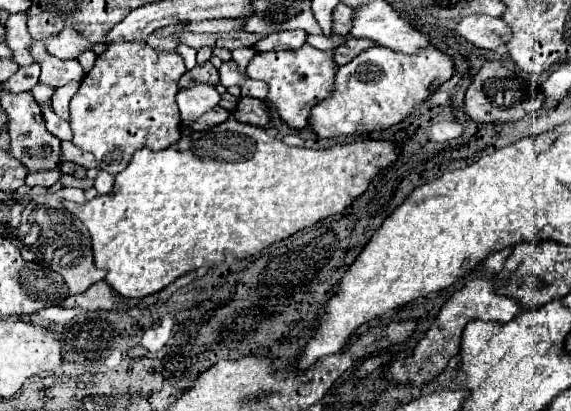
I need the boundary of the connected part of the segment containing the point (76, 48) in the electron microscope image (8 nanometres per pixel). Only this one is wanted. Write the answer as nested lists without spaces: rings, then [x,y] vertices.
[[[66,29],[56,37],[50,37],[50,41],[44,41],[50,55],[56,55],[58,59],[78,59],[86,49],[94,49],[94,53],[102,51],[102,43],[92,45],[88,39],[84,39],[76,29]]]

